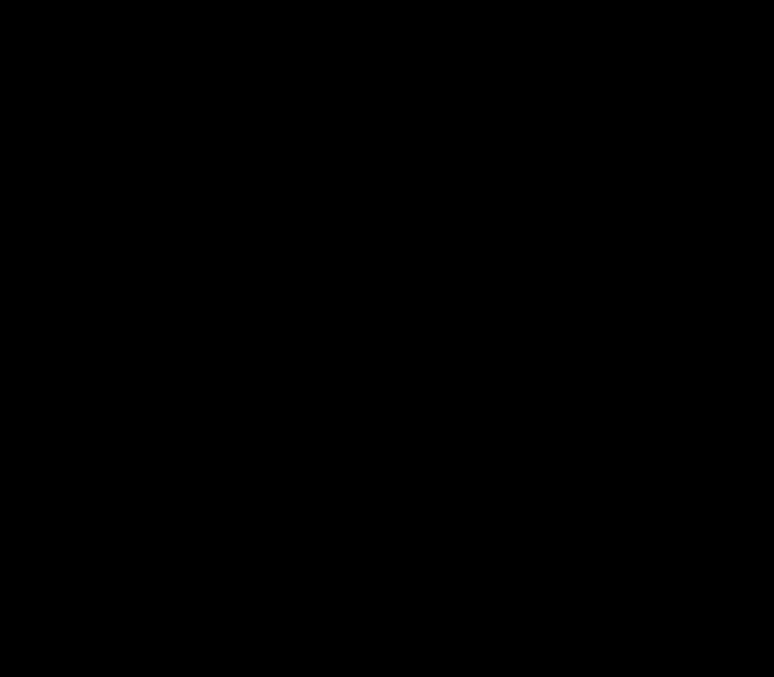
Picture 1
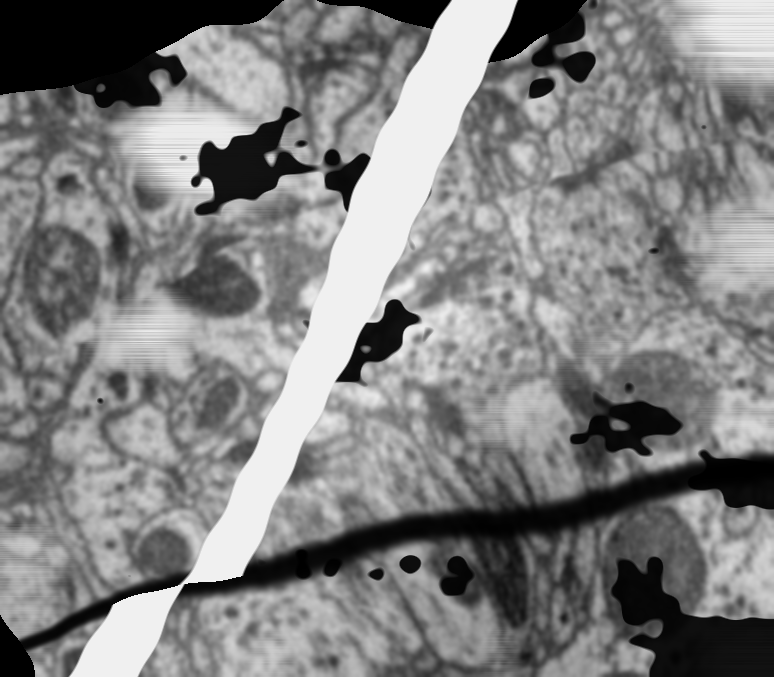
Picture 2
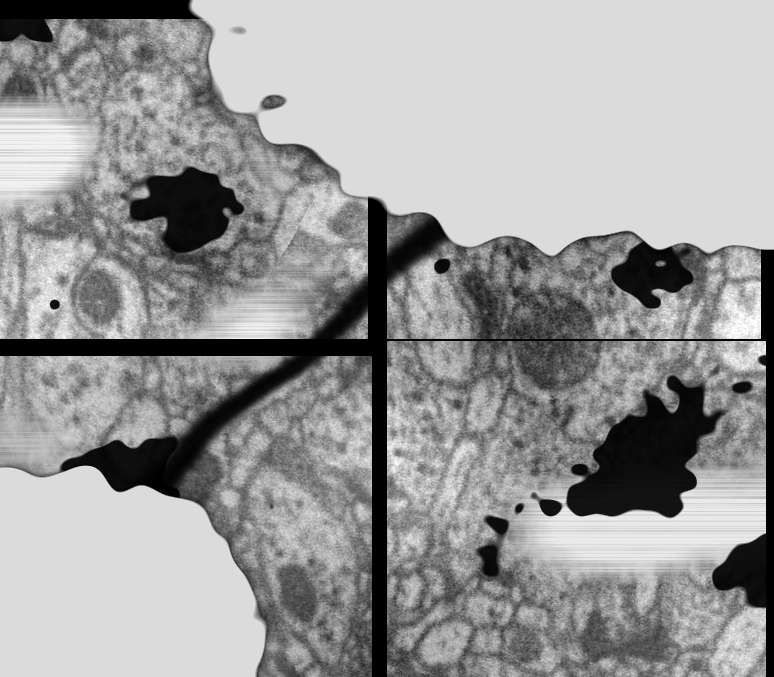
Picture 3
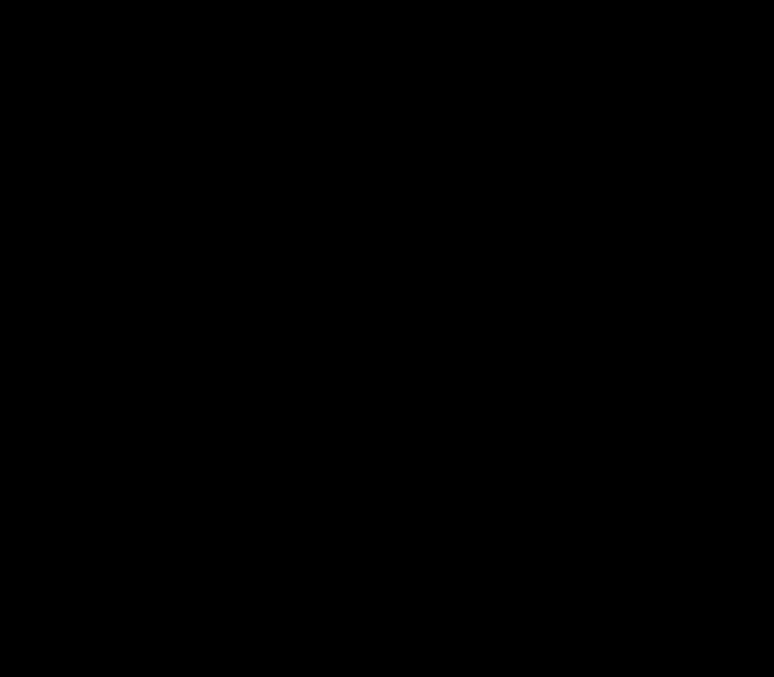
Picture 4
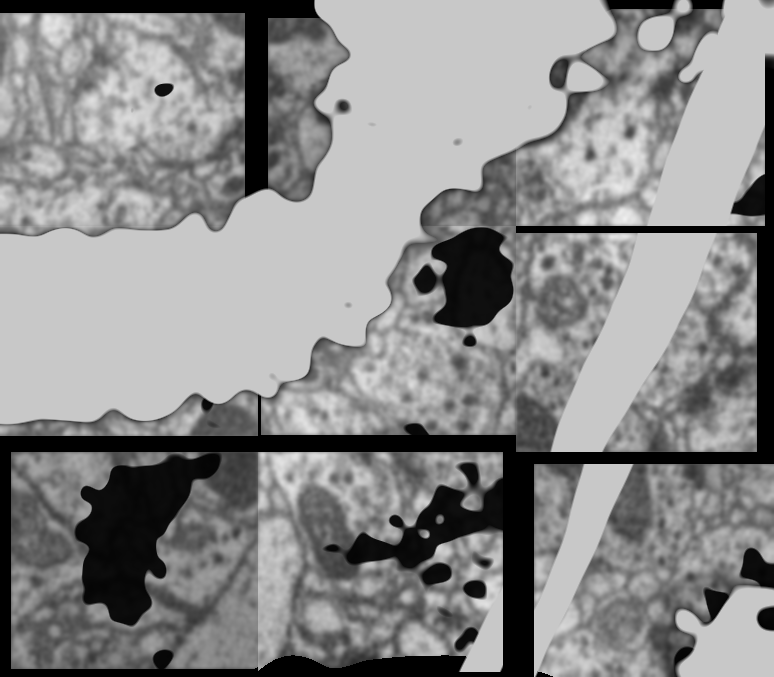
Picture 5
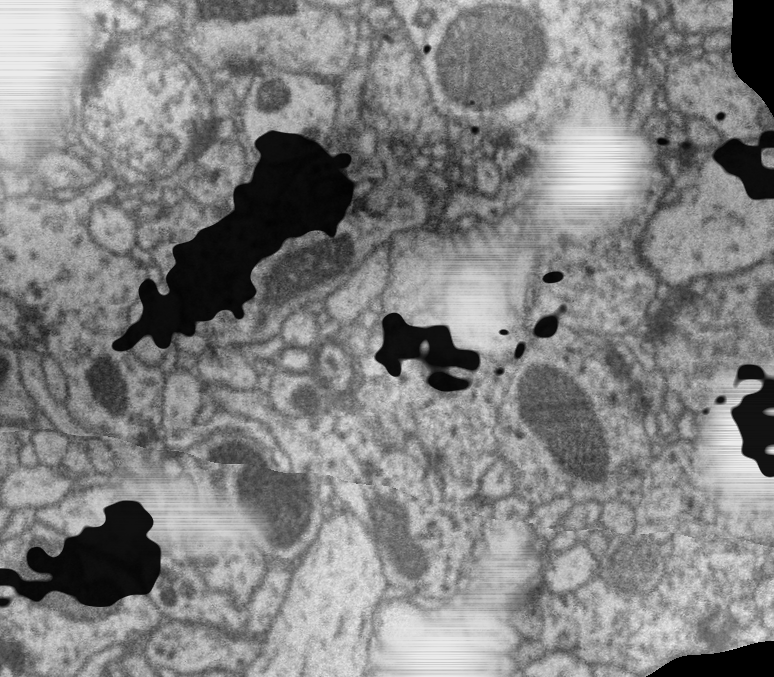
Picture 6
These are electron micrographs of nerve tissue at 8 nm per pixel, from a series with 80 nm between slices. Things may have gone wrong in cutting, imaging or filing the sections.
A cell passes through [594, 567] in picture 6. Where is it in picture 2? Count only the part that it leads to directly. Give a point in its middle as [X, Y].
[541, 106]

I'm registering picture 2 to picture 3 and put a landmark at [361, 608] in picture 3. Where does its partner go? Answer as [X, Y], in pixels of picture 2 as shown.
[484, 162]

